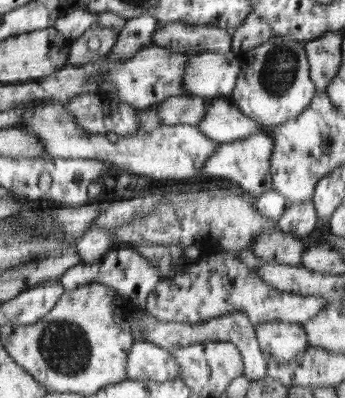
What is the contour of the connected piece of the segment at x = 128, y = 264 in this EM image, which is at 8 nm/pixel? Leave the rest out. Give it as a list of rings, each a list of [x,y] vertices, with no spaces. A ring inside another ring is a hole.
[[[115,247],[108,251],[102,261],[94,264],[79,264],[71,269],[67,269],[61,276],[62,285],[66,291],[78,292],[83,285],[102,284],[113,287],[118,290],[126,301],[131,299],[136,306],[145,307],[149,292],[153,291],[155,284],[161,281],[157,267],[153,267],[149,261],[145,260],[137,251],[135,247],[120,248]]]

